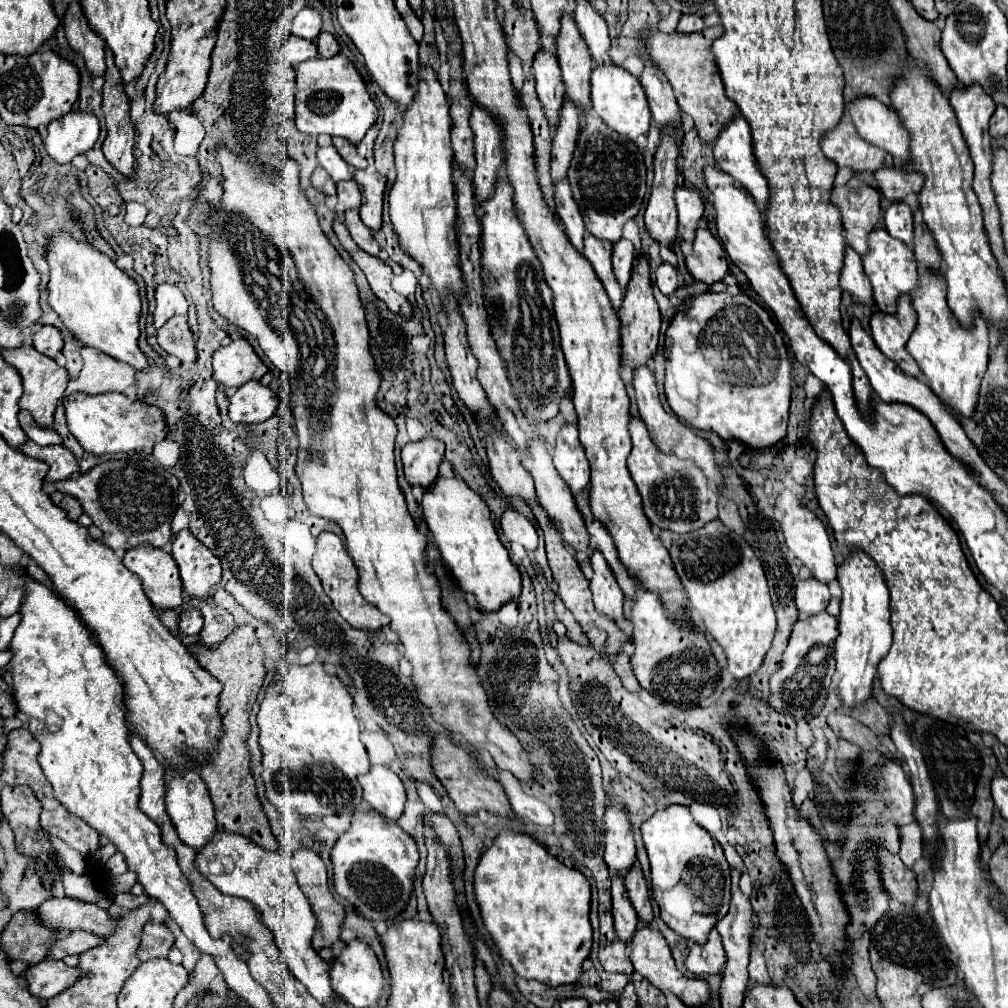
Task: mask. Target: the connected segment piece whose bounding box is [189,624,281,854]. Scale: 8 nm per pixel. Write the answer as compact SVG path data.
M249 624L239 626L233 630L217 648L207 648L203 644L191 644L189 652L197 658L197 662L223 684L223 690L219 694L219 712L221 712L221 738L215 746L215 750L209 754L209 760L199 768L201 778L205 780L211 800L215 804L215 820L219 830L239 832L243 836L249 836L259 846L279 852L279 842L275 840L271 826L267 822L267 816L261 808L261 802L257 798L255 780L249 772L249 748L247 748L247 736L251 732L249 714L255 704L255 698L261 690L263 678L265 678L265 666L263 666L263 648L255 636L255 628Z

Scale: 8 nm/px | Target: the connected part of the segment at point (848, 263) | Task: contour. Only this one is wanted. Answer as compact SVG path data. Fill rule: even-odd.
M847 246L845 250L845 264L841 270L841 290L847 290L859 304L875 306L871 296L871 284L863 272L861 256L851 246Z

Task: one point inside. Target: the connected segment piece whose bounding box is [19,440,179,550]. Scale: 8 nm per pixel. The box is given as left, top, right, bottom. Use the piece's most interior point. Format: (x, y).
(131, 499)

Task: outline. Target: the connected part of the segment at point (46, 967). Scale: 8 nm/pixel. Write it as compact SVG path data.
M45 958L43 962L31 966L25 972L25 980L29 984L29 992L41 998L43 1002L61 994L69 988L69 984L83 978L83 970L79 966L69 968L63 960Z

